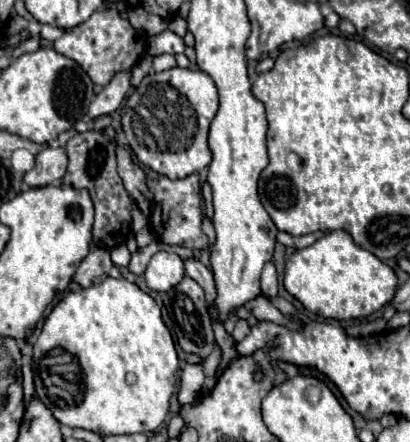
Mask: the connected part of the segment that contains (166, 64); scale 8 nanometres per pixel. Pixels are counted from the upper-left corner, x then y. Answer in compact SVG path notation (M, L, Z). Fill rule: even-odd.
M158 55L154 57L154 71L166 71L176 67L176 59L174 55Z

